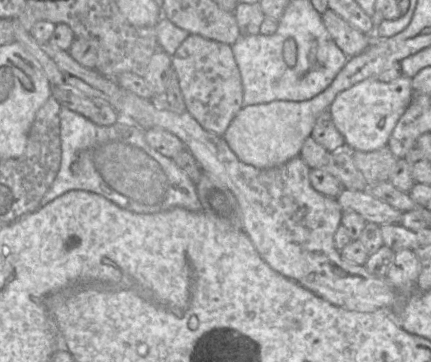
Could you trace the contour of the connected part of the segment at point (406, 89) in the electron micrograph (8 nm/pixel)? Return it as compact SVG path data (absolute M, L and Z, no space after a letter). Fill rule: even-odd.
M402 76L390 82L368 78L340 92L328 108L331 119L352 151L374 151L387 146L412 94L412 78Z

